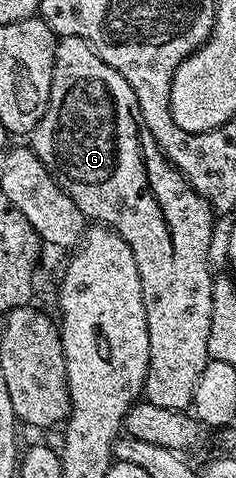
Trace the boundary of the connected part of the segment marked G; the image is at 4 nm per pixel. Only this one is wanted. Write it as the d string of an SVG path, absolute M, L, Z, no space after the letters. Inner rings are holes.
M68 35L58 38L54 48L52 88L48 108L32 132L32 148L48 172L87 216L98 214L97 221L109 226L132 248L144 296L148 320L148 372L145 401L170 410L189 411L194 404L200 372L212 361L208 352L208 332L212 328L212 288L215 275L210 265L210 241L216 212L186 182L156 144L142 120L136 92L84 40Z

